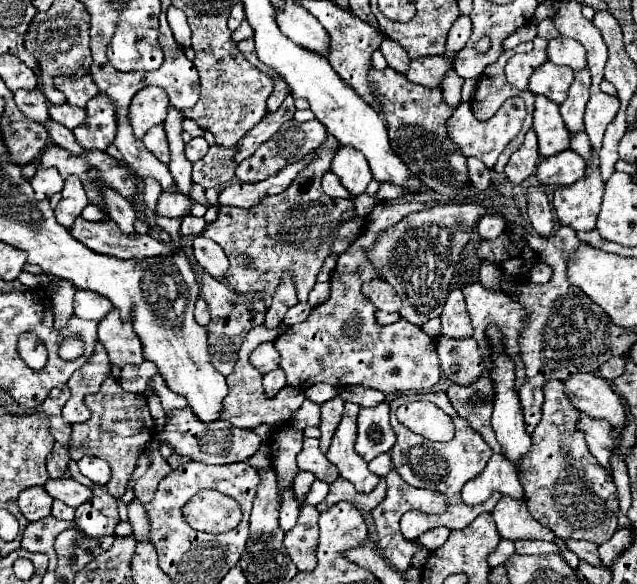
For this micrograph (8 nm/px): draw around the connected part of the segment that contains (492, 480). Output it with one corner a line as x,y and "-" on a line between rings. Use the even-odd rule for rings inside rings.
493,455
485,471
463,487
463,501
467,505
483,503
493,491
523,501
523,487
517,477
517,467
509,459
503,459
503,455

